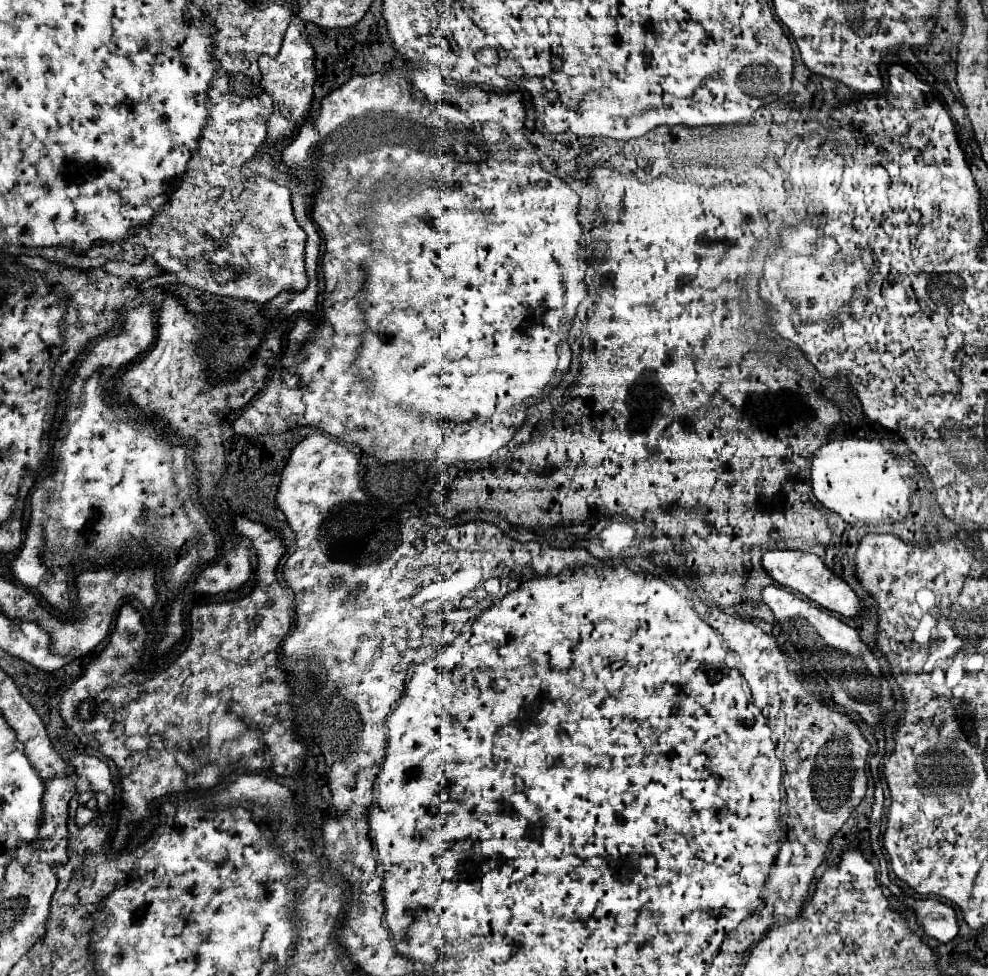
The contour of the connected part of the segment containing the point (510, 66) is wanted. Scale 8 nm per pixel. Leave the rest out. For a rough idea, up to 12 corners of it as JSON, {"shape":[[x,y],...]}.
{"shape":[[514,58],[498,62],[498,74],[506,78],[522,76],[522,68]]}

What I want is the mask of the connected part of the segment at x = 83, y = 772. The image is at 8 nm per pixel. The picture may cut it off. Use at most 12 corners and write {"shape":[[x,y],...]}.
{"shape":[[78,754],[68,760],[78,772],[76,792],[106,792],[114,782],[106,762]]}

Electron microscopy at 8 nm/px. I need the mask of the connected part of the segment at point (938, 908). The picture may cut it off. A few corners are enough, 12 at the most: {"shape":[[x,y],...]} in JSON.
{"shape":[[916,898],[926,934],[948,943],[958,934],[956,910]]}

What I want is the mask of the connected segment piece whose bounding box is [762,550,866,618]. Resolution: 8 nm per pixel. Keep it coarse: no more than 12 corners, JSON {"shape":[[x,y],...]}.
{"shape":[[772,550],[778,584],[830,612],[860,618],[862,598],[816,554]]}

